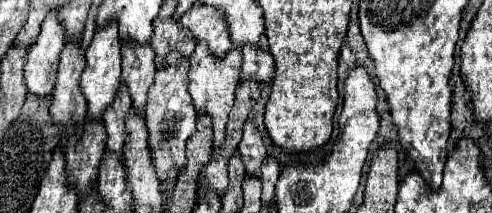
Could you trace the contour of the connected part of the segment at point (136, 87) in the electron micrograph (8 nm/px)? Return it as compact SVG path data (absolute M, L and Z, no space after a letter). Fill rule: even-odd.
M129 42L129 46L121 46L123 56L123 80L129 88L133 108L143 114L147 90L153 84L153 76L157 72L155 66L155 50L149 44Z

